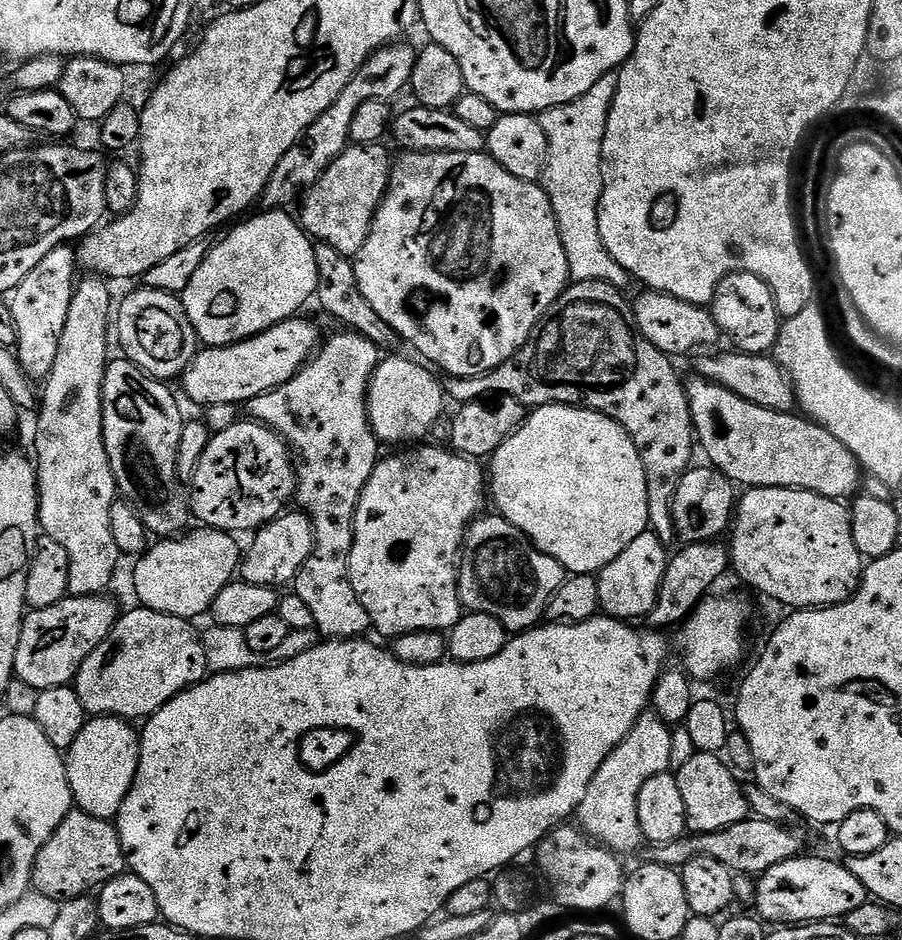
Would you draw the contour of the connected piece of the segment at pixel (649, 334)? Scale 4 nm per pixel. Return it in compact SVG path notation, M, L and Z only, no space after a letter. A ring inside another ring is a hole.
M651 290L641 291L641 296L634 300L632 304L632 315L636 318L636 329L658 350L662 350L665 356L677 358L676 356L688 356L691 352L699 353L701 350L712 350L717 347L716 344L722 340L722 333L718 322L714 322L714 314L707 307L682 302L682 298L674 298L665 292L653 292Z

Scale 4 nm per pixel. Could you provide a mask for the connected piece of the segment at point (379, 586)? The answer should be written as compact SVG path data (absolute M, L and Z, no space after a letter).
M412 446L407 450L409 452L400 452L397 456L385 455L383 459L377 463L374 474L370 474L370 482L366 482L366 486L362 490L360 495L360 501L356 507L356 521L354 522L354 542L352 543L352 549L350 550L350 582L354 586L354 594L358 598L358 602L362 602L362 606L366 606L366 614L370 614L370 622L372 623L372 628L375 631L380 631L382 635L388 636L387 638L395 638L401 636L402 634L410 634L411 632L417 632L418 630L426 630L427 632L444 632L445 630L450 630L453 626L460 621L462 615L462 605L460 602L460 582L458 579L458 557L461 555L464 546L464 535L468 533L468 527L471 526L473 520L477 519L481 515L484 500L486 504L486 472L480 469L482 466L479 459L472 459L469 456L461 455L459 452L449 450L447 447L444 448L418 448L422 446Z

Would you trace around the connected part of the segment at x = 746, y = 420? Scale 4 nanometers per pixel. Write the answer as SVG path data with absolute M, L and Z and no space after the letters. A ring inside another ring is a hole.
M689 379L686 384L695 439L699 447L700 444L704 447L704 452L708 455L707 463L726 474L726 478L733 484L745 489L797 488L839 501L857 495L856 487L860 484L860 476L862 477L860 463L854 458L854 454L850 454L850 450L846 450L846 446L842 446L842 442L838 442L838 438L834 438L834 434L803 415L766 410L762 406L754 406L754 402L746 402L746 398L718 386L713 380L695 379Z

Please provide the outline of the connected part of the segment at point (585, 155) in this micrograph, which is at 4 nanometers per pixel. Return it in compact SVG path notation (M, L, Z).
M619 71L610 74L602 74L582 98L578 98L569 104L548 108L539 113L538 119L542 126L542 134L546 134L548 143L548 160L544 164L542 187L544 193L550 198L550 206L554 210L554 218L558 222L558 234L562 238L562 250L566 250L566 262L568 263L569 277L575 283L582 282L606 282L610 286L621 290L628 290L634 284L632 276L606 250L602 242L602 234L598 230L598 210L600 199L604 189L602 178L602 138L606 138L606 122L614 102L614 94L618 94Z

